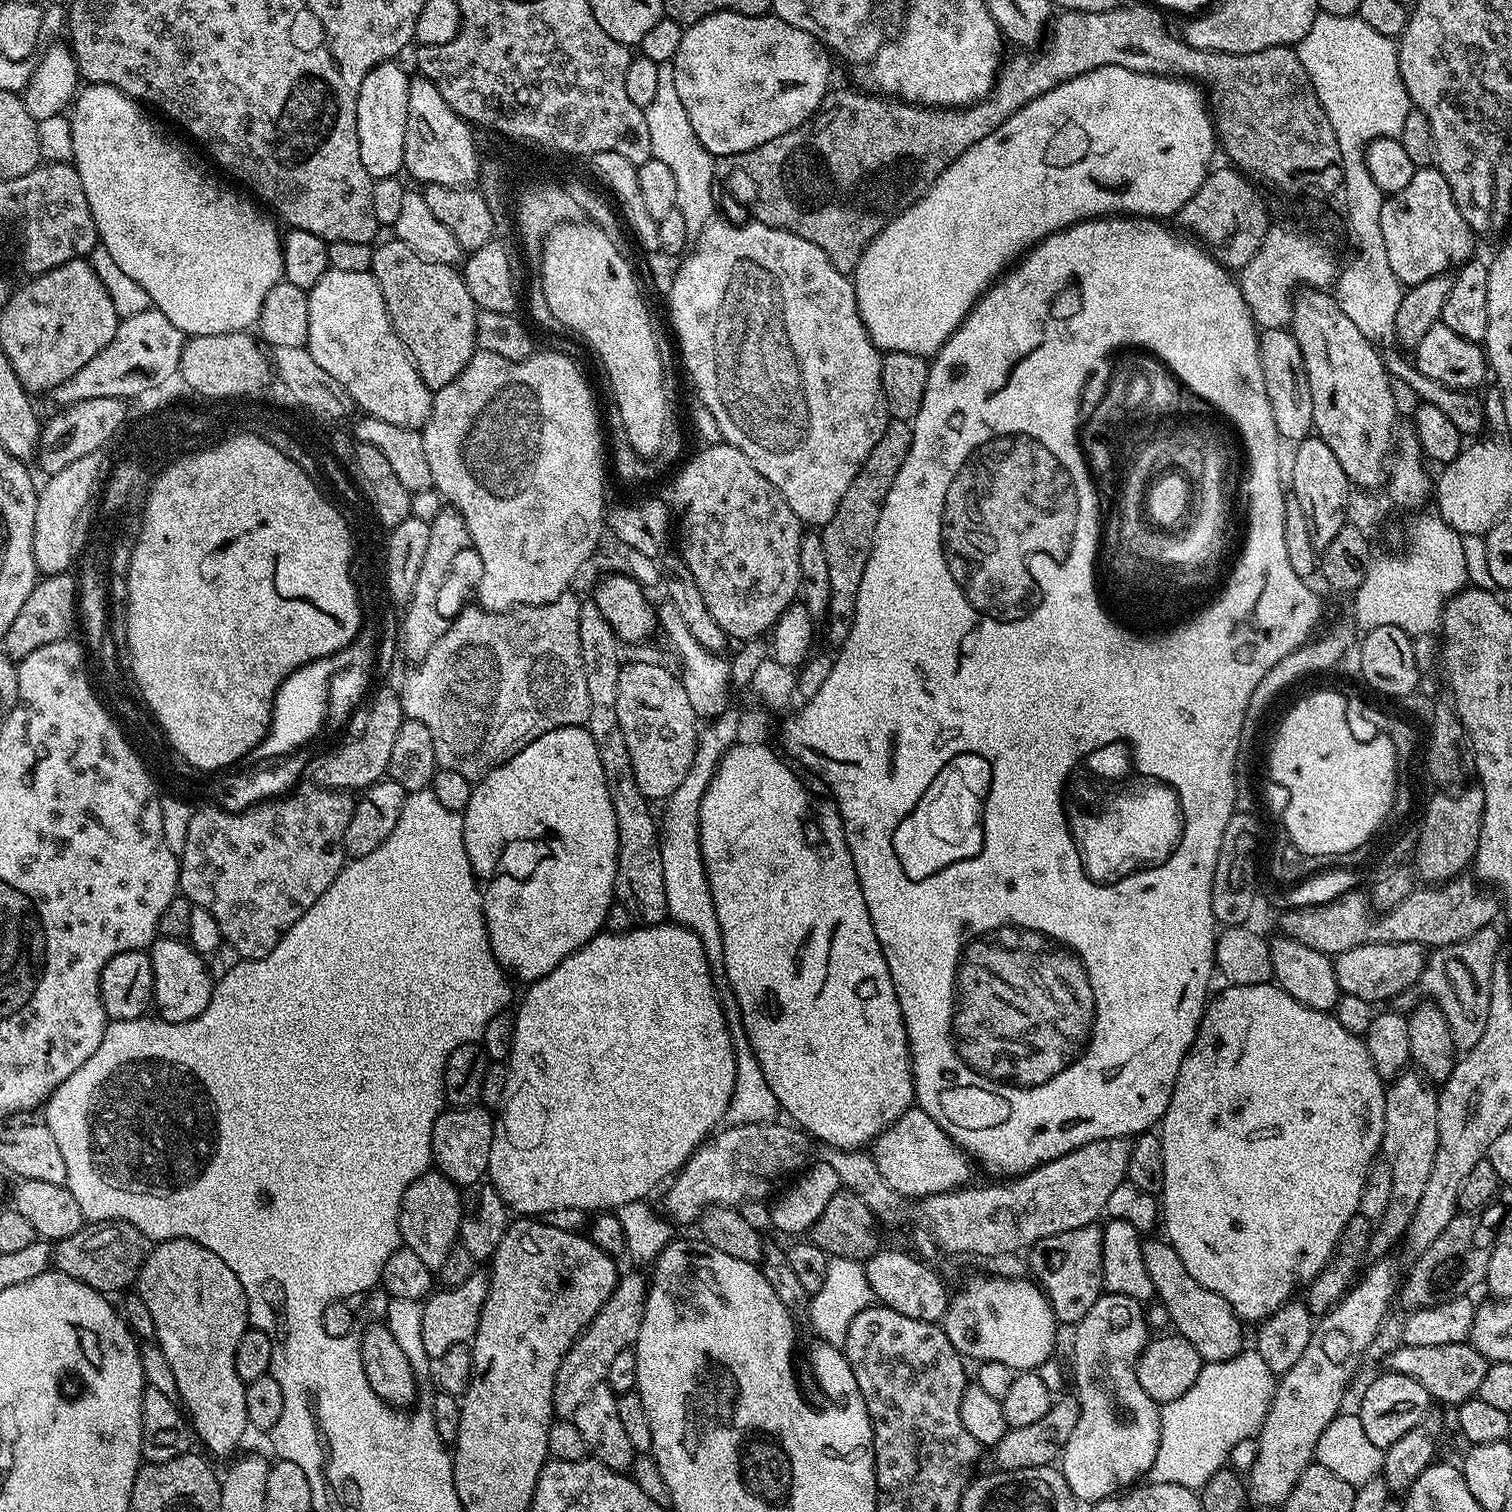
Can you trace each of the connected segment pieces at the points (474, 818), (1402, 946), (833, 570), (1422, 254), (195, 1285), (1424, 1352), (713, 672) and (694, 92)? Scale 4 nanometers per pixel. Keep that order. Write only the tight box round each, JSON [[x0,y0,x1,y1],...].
[[462,726,618,982],[1332,942,1426,1005],[820,419,911,646],[1380,166,1473,286],[135,1238,250,1457],[1387,1343,1490,1406],[656,600,732,720],[671,12,832,158]]

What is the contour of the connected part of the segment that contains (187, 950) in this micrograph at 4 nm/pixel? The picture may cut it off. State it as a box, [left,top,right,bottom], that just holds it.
[150,938,214,1024]

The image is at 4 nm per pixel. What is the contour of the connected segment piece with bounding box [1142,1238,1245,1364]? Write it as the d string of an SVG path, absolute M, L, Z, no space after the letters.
M1145 1239L1142 1243L1142 1258L1146 1262L1146 1274L1150 1274L1152 1291L1168 1315L1168 1324L1176 1327L1173 1328L1175 1335L1186 1338L1186 1342L1198 1350L1201 1361L1209 1364L1226 1362L1239 1356L1245 1347L1245 1325L1230 1302L1190 1278L1186 1266L1182 1266L1182 1258L1178 1258L1174 1246L1167 1239Z

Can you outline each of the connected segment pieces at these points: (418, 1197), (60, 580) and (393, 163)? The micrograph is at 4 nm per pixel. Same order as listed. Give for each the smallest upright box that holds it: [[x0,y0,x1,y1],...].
[[400,1170,464,1270],[2,572,78,662],[358,62,409,181]]

